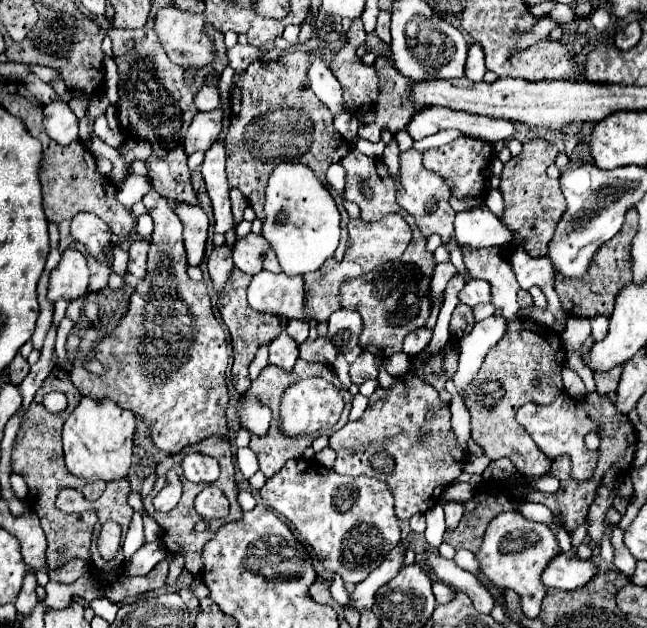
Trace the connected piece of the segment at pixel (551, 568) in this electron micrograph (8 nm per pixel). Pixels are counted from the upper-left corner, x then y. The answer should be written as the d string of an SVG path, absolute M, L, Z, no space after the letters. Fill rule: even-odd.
M576 551L558 553L542 571L542 583L546 587L556 587L564 591L578 589L586 585L596 573L596 565L592 561L576 559Z

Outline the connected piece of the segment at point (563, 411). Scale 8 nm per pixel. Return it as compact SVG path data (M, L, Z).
M560 393L554 403L550 405L536 405L526 403L516 413L518 423L528 431L528 435L534 439L534 443L544 451L546 457L554 459L562 455L570 455L572 459L572 479L590 479L596 463L598 463L598 451L590 451L584 443L584 437L588 433L600 433L600 425L590 419L590 415L584 411L582 401L576 397L570 397L568 393Z

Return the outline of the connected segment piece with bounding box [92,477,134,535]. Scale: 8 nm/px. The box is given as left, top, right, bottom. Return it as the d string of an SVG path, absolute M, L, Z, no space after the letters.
M124 477L122 481L112 481L106 485L106 491L102 493L102 497L92 503L92 509L98 513L96 535L108 519L116 519L116 523L122 527L122 533L128 531L128 525L130 525L132 513L134 513L134 509L128 505L130 493L132 493L132 487L130 487L128 477Z

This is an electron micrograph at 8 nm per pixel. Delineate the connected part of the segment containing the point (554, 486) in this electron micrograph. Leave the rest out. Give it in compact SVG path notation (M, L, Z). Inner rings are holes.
M540 477L538 481L536 481L536 489L540 489L540 491L546 491L546 493L554 493L554 491L558 491L558 479L554 479L554 477Z

